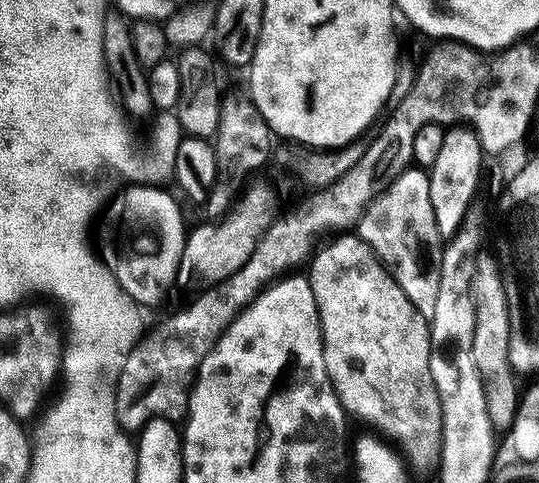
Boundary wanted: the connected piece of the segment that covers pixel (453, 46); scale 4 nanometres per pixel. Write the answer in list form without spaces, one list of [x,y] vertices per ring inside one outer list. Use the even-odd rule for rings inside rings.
[[[444,39],[432,44],[435,45],[428,50],[423,65],[418,65],[411,93],[401,103],[394,105],[392,112],[395,113],[387,121],[382,121],[383,129],[374,133],[369,150],[361,154],[357,166],[345,170],[345,174],[341,174],[341,178],[333,182],[331,187],[312,191],[311,197],[301,201],[299,208],[292,212],[284,211],[267,227],[263,239],[241,270],[212,288],[202,289],[188,308],[161,321],[144,340],[136,343],[135,349],[125,358],[125,366],[115,388],[115,417],[122,431],[138,433],[147,421],[156,418],[182,421],[187,414],[187,400],[191,397],[191,386],[195,383],[199,363],[209,355],[215,347],[215,341],[235,317],[265,286],[286,273],[290,264],[299,264],[303,259],[304,263],[312,255],[316,247],[315,239],[322,232],[335,234],[350,229],[347,228],[350,224],[351,227],[358,225],[359,217],[376,195],[375,183],[386,185],[412,163],[413,138],[417,138],[417,130],[421,130],[421,126],[432,122],[455,126],[459,124],[456,116],[471,112],[471,96],[475,96],[479,80],[485,79],[483,70],[488,66],[484,53],[467,44],[460,44],[458,40]]]

